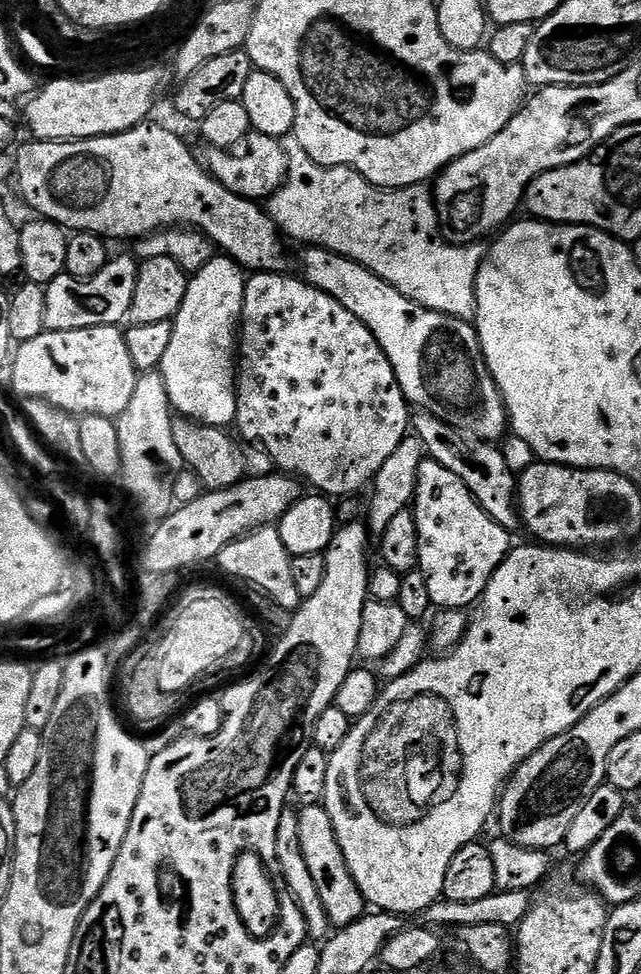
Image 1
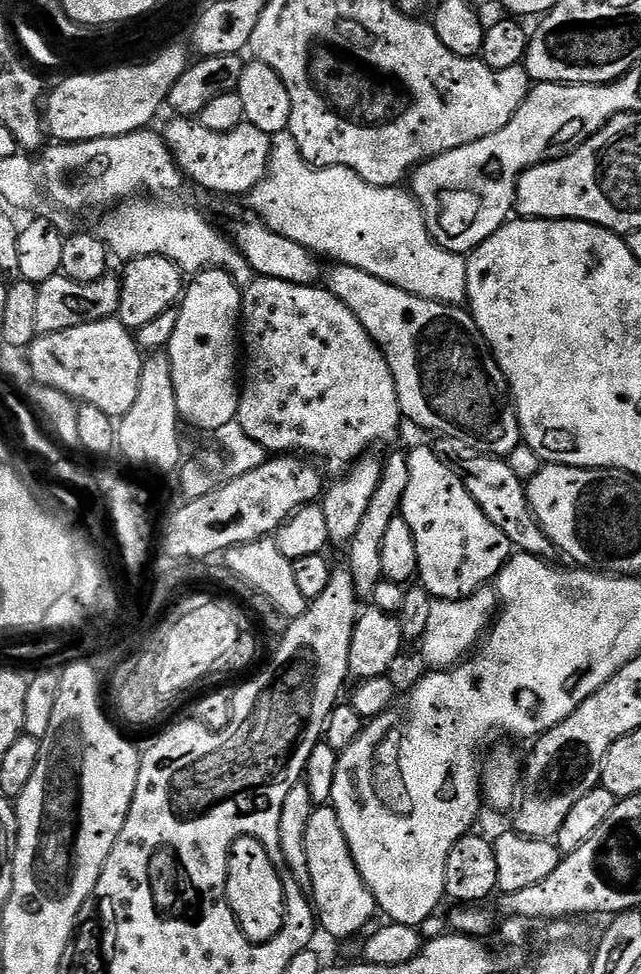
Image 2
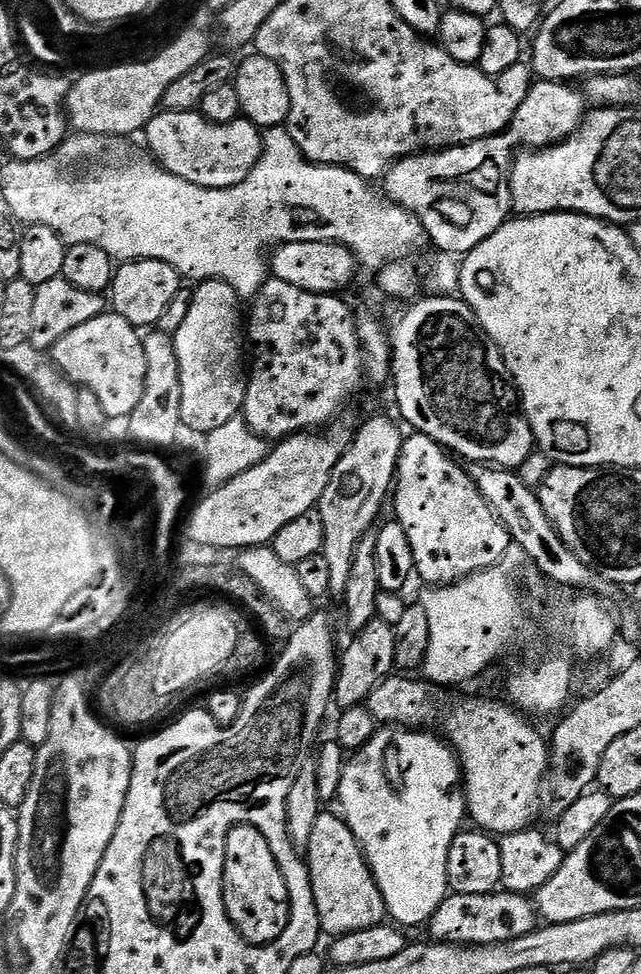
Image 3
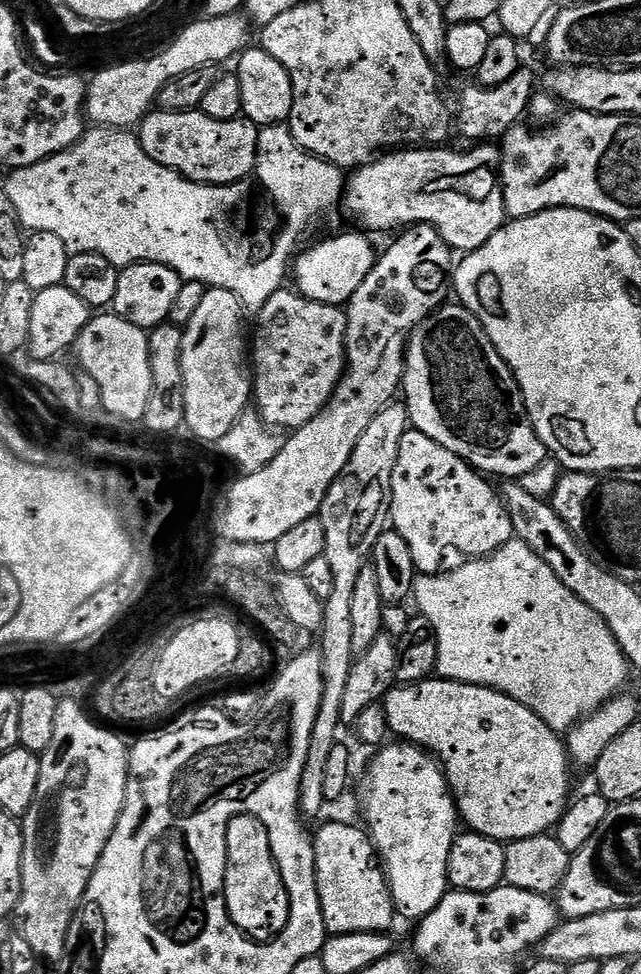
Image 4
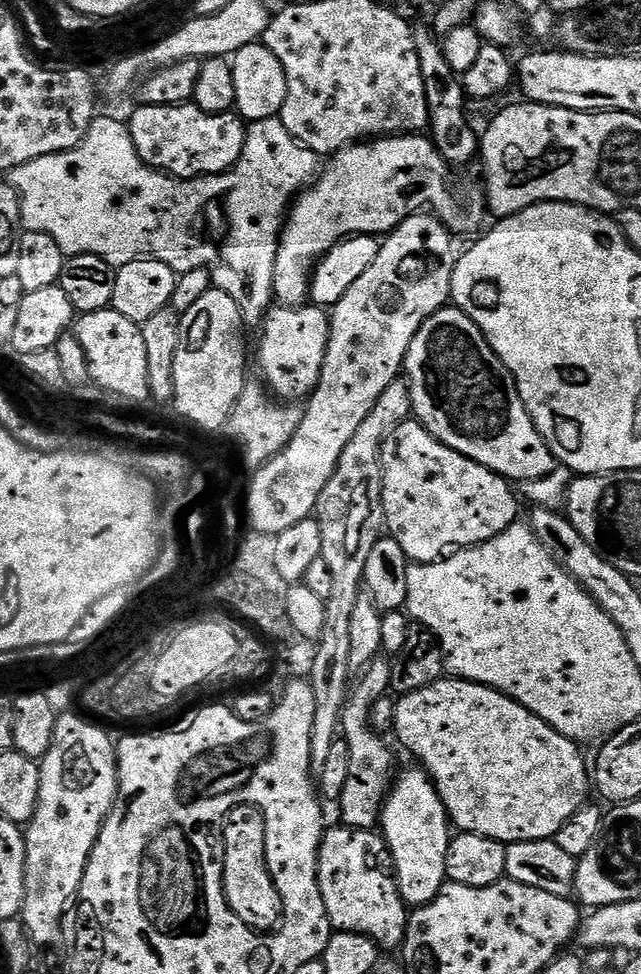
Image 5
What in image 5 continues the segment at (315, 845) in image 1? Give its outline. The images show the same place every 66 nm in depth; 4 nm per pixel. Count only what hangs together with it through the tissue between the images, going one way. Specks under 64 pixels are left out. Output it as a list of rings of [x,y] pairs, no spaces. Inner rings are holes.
[[[337,826],[329,827],[325,831],[322,842],[320,843],[320,853],[318,854],[318,886],[322,890],[322,902],[326,902],[326,914],[330,918],[333,929],[338,932],[353,932],[369,936],[381,949],[387,948],[399,949],[404,942],[404,935],[408,932],[408,917],[410,915],[409,905],[405,904],[400,888],[396,885],[396,874],[392,867],[392,853],[388,851],[388,843],[385,842],[383,835],[379,831],[369,830],[367,828],[346,828]]]

